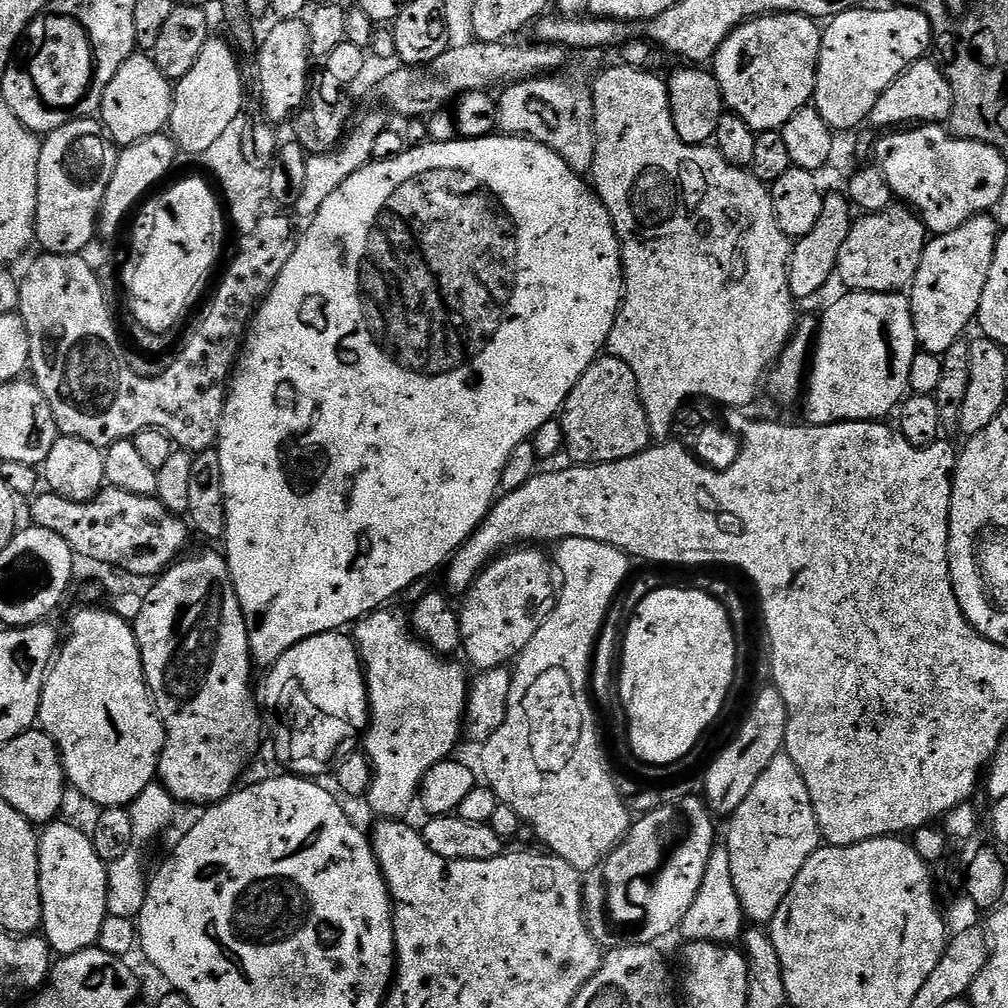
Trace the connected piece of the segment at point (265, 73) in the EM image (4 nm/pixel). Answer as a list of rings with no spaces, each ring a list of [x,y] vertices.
[[[303,19],[276,20],[273,28],[262,36],[259,45],[260,100],[269,121],[291,121],[309,99],[308,93],[308,26]]]

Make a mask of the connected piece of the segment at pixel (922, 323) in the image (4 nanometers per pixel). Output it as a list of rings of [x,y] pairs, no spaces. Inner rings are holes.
[[[991,215],[970,218],[958,230],[941,232],[933,235],[924,245],[922,262],[918,266],[918,274],[910,285],[910,303],[912,306],[912,321],[916,331],[916,343],[921,349],[938,357],[943,357],[954,342],[965,335],[968,323],[976,320],[976,311],[982,302],[982,290],[986,290],[986,278],[990,274],[990,266],[996,253],[996,237],[998,225]]]

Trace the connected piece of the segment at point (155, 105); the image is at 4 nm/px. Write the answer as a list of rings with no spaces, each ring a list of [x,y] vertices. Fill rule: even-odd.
[[[133,54],[122,62],[118,74],[114,74],[114,82],[106,86],[98,113],[103,131],[117,146],[137,144],[140,140],[161,135],[167,129],[172,113],[173,95],[173,81],[162,74],[155,59],[148,54]]]

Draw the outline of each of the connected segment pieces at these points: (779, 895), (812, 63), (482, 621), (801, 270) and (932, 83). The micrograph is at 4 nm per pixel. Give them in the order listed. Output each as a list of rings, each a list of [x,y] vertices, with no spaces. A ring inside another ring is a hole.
[[[787,754],[776,756],[774,762],[762,770],[762,778],[754,782],[754,790],[746,794],[746,802],[738,806],[727,824],[726,847],[730,854],[730,874],[734,874],[734,890],[738,890],[738,902],[753,925],[771,925],[774,914],[778,914],[778,906],[782,906],[782,898],[790,894],[790,886],[794,886],[794,878],[798,878],[798,870],[806,866],[806,858],[810,858],[810,854],[822,847],[818,818],[810,802],[810,790],[806,790],[806,782],[798,766],[794,766]]]
[[[797,12],[758,16],[732,31],[714,57],[714,75],[720,92],[724,95],[727,111],[742,118],[742,122],[749,124],[758,134],[783,129],[784,124],[790,122],[798,110],[809,107],[810,101],[815,97],[821,35],[821,25],[813,17]]]
[[[524,546],[519,550],[509,551],[492,561],[476,583],[468,589],[463,597],[464,605],[459,605],[458,615],[460,618],[460,642],[463,655],[468,655],[467,663],[473,669],[485,672],[491,668],[502,668],[511,665],[526,650],[530,638],[538,634],[538,630],[550,618],[550,614],[556,605],[558,595],[557,581],[552,581],[554,576],[554,564],[549,553],[536,546]]]
[[[829,191],[822,202],[818,222],[814,222],[810,234],[799,237],[792,245],[792,256],[788,259],[788,285],[793,301],[808,300],[816,296],[828,284],[828,279],[837,275],[838,254],[850,234],[854,223],[854,205],[843,191]]]
[[[925,58],[914,62],[894,83],[882,90],[882,98],[874,102],[870,124],[876,128],[884,128],[880,130],[896,130],[901,126],[940,124],[947,116],[949,119],[953,115],[956,93],[952,91],[952,84],[943,67],[933,60]]]

